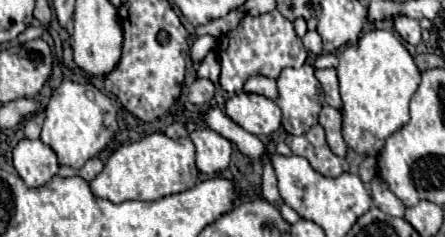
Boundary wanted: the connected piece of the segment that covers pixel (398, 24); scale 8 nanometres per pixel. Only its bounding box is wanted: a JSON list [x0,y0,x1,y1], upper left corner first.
[394,16,422,46]

